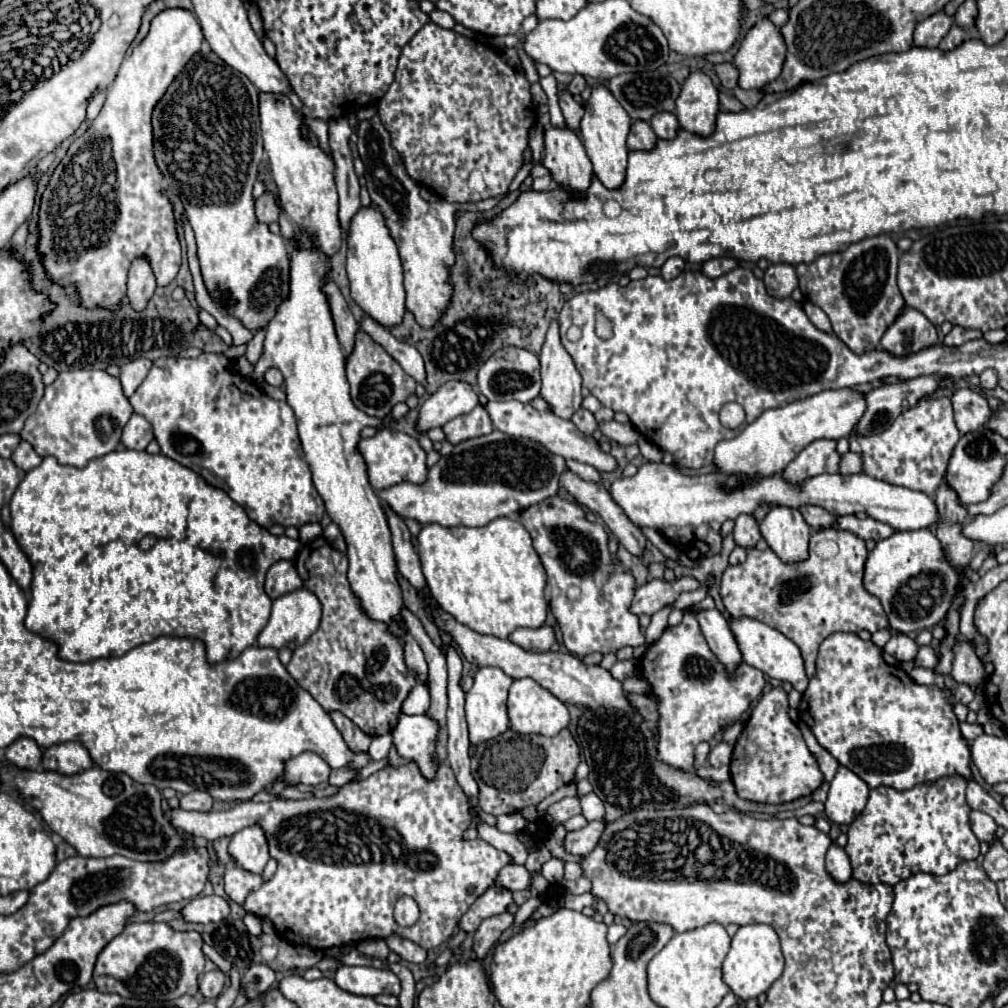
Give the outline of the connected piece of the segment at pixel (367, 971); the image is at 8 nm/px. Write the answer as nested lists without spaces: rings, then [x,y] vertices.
[[[341,965],[335,975],[335,983],[353,995],[399,995],[401,985],[391,969],[375,967],[349,967]]]

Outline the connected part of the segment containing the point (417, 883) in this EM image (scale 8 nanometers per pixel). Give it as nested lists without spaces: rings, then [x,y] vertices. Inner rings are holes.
[[[411,761],[401,767],[381,769],[365,781],[351,781],[343,785],[337,795],[325,799],[273,799],[269,803],[243,801],[227,811],[211,813],[173,809],[169,817],[175,829],[207,841],[217,841],[225,835],[231,837],[243,827],[259,823],[267,831],[267,837],[275,839],[269,841],[269,849],[279,865],[275,875],[265,881],[261,889],[247,895],[243,909],[269,919],[277,935],[289,939],[289,943],[311,949],[355,945],[365,939],[385,939],[393,933],[421,945],[423,949],[433,949],[451,937],[461,915],[471,907],[477,895],[497,881],[501,867],[511,863],[507,853],[497,851],[483,839],[463,839],[465,829],[471,827],[469,803],[447,763],[437,765],[433,779],[425,779],[417,763]],[[403,895],[413,897],[421,909],[421,917],[413,927],[399,927],[393,919],[393,907]]]

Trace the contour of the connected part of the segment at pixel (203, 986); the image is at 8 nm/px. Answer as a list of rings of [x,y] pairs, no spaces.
[[[219,969],[205,973],[199,983],[199,991],[203,993],[205,999],[217,999],[221,995],[223,987],[225,987],[225,973]]]

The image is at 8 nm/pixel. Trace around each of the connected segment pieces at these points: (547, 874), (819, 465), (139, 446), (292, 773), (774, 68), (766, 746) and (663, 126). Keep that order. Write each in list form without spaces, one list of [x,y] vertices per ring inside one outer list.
[[[551,857],[547,863],[543,863],[543,867],[541,867],[539,873],[541,873],[551,885],[555,885],[555,883],[559,883],[559,881],[563,879],[563,867],[565,867],[565,861],[563,861],[563,859]]]
[[[817,439],[809,443],[783,471],[785,479],[793,479],[793,483],[805,479],[805,475],[821,475],[825,471],[839,473],[841,455],[835,451],[835,441]]]
[[[133,413],[127,425],[123,427],[123,435],[121,435],[121,443],[125,445],[125,449],[143,451],[151,439],[153,439],[151,423],[145,417]]]
[[[301,753],[285,763],[285,781],[315,787],[329,779],[331,767],[313,753]]]
[[[769,19],[753,25],[733,59],[741,73],[739,87],[761,89],[775,81],[783,69],[785,53],[787,47],[777,25]]]
[[[773,687],[765,693],[753,709],[741,737],[733,749],[731,777],[737,795],[755,803],[789,803],[811,795],[825,779],[817,759],[807,749],[799,727],[789,717],[787,693],[783,687]]]
[[[669,111],[655,113],[649,123],[651,123],[653,131],[657,133],[657,137],[661,137],[661,139],[673,139],[673,135],[677,135],[679,121],[677,121],[675,113],[669,113]]]

